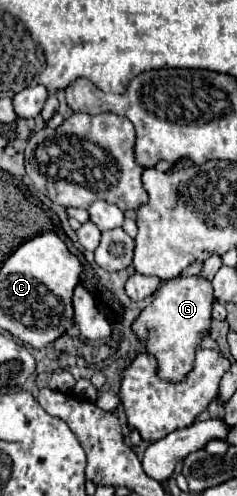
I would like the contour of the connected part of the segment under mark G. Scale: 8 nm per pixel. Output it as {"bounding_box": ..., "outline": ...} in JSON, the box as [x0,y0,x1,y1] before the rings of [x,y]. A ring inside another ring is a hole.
{"bounding_box":[132,275,214,381],"outline":[[[202,275],[174,277],[160,285],[154,293],[154,301],[140,311],[132,323],[136,339],[144,345],[144,353],[156,359],[156,371],[162,381],[184,381],[186,373],[194,367],[196,349],[212,327],[212,305],[214,305],[212,283]]]}

